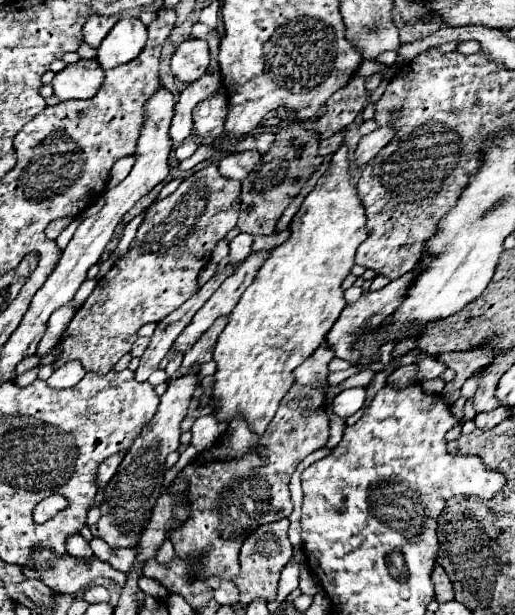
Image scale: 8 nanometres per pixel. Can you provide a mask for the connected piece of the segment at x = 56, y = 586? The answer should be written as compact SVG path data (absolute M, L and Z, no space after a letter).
M37 550L37 552L35 552L35 570L43 576L43 582L45 582L49 588L53 588L57 594L75 594L77 590L89 586L95 578L111 578L111 580L115 580L117 584L125 586L125 578L127 578L123 572L113 570L107 562L101 562L99 558L93 558L91 564L85 564L85 562L73 558L73 556L55 556L55 554L49 552L49 550Z

